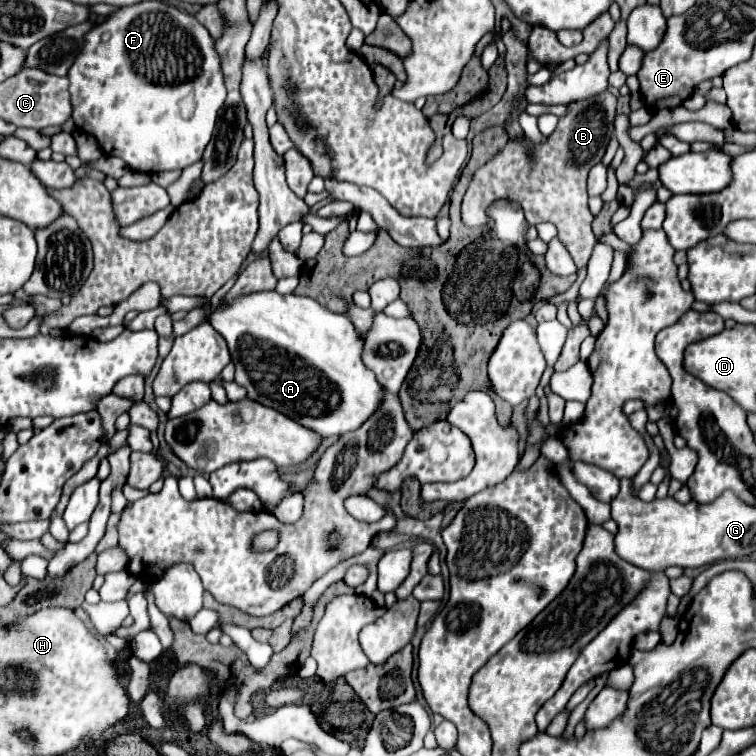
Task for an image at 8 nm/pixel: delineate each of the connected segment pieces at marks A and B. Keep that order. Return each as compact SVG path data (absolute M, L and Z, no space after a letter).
M262 291L238 297L228 305L218 305L208 317L212 327L226 339L232 363L236 365L236 383L246 387L248 397L290 415L318 435L338 437L354 431L380 407L386 391L362 363L362 335L346 315L334 313L310 297Z
M604 91L594 99L570 103L568 109L568 115L560 119L556 131L548 137L548 143L534 147L534 163L530 163L526 157L528 139L522 137L520 141L508 141L492 161L474 173L474 179L462 201L462 221L468 227L478 227L484 223L484 211L492 201L516 201L524 209L526 221L530 225L542 221L554 223L558 227L558 237L570 251L576 267L584 269L594 245L598 243L592 233L594 215L588 209L586 179L592 165L602 159L606 145L614 133L612 123L616 117L616 97Z

